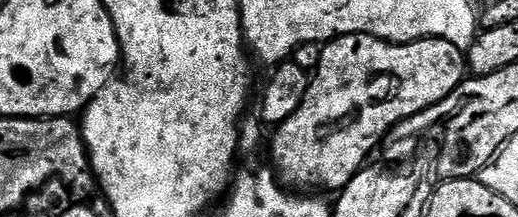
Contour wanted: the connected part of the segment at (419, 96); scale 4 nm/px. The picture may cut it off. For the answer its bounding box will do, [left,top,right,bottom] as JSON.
[273,33,468,191]

